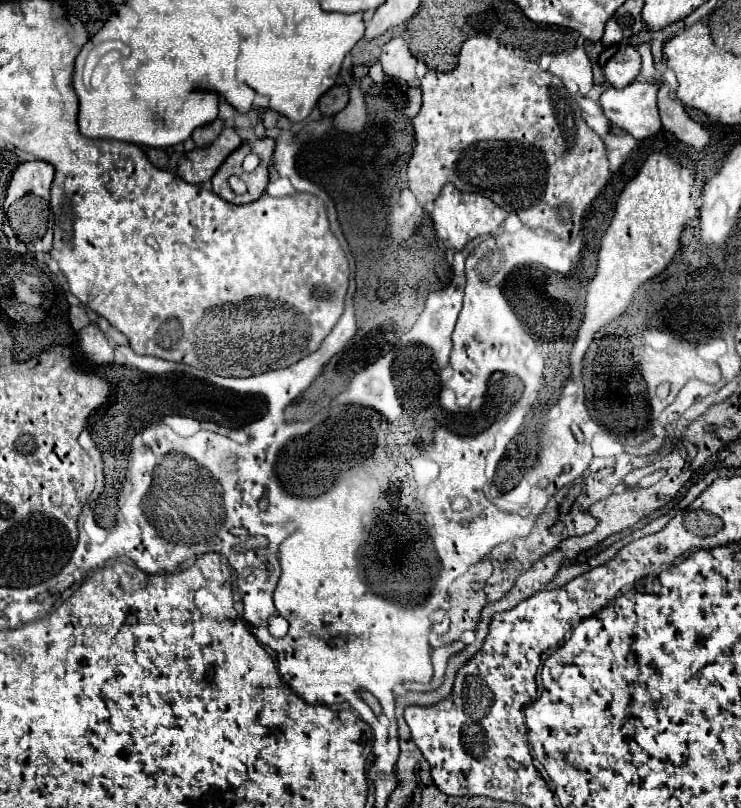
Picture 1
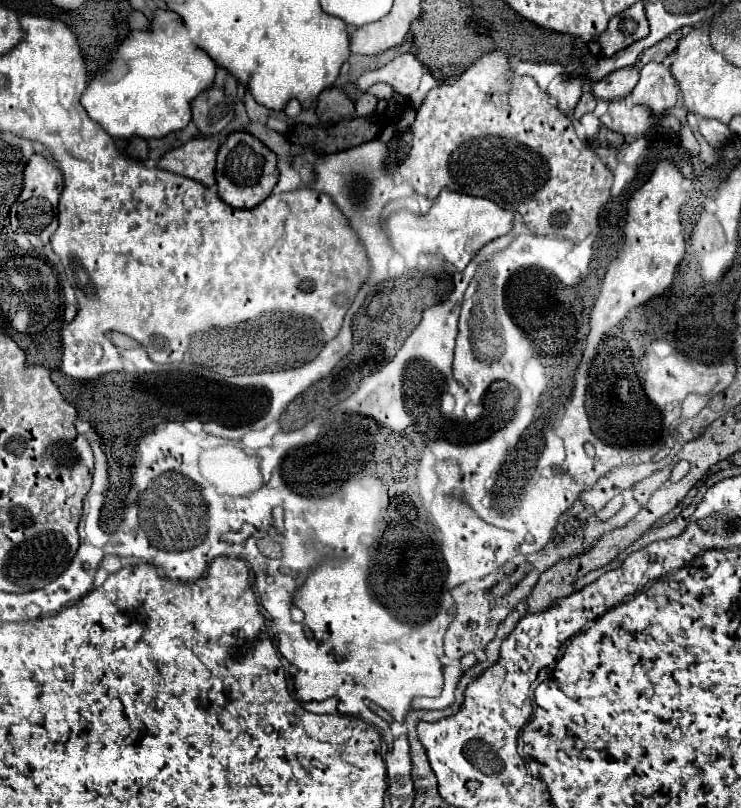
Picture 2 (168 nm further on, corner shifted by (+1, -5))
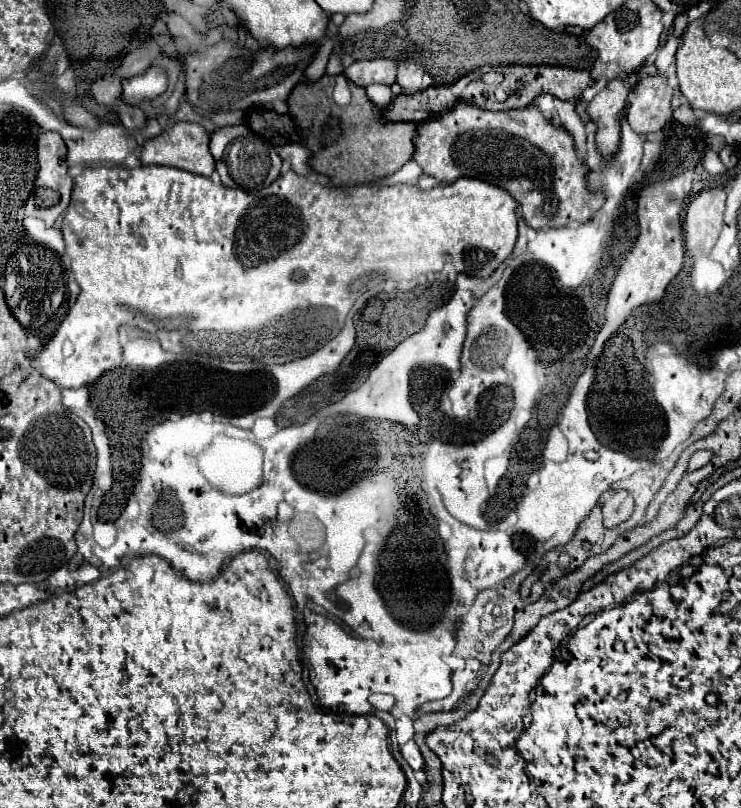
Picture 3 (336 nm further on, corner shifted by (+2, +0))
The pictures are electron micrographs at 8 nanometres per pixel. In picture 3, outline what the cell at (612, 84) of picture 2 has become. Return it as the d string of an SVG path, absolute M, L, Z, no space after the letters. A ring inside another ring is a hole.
M614 78L588 104L588 114L598 124L596 142L604 156L612 156L618 148L618 132L620 132L618 116L626 106L626 98L628 88L624 86L624 80Z

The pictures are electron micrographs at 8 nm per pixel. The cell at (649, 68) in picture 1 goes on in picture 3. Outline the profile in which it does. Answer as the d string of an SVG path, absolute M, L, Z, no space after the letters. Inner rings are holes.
M671 65L667 74L644 76L634 86L634 100L628 106L626 120L638 134L658 132L672 122L672 98L674 86L670 77L676 75Z

